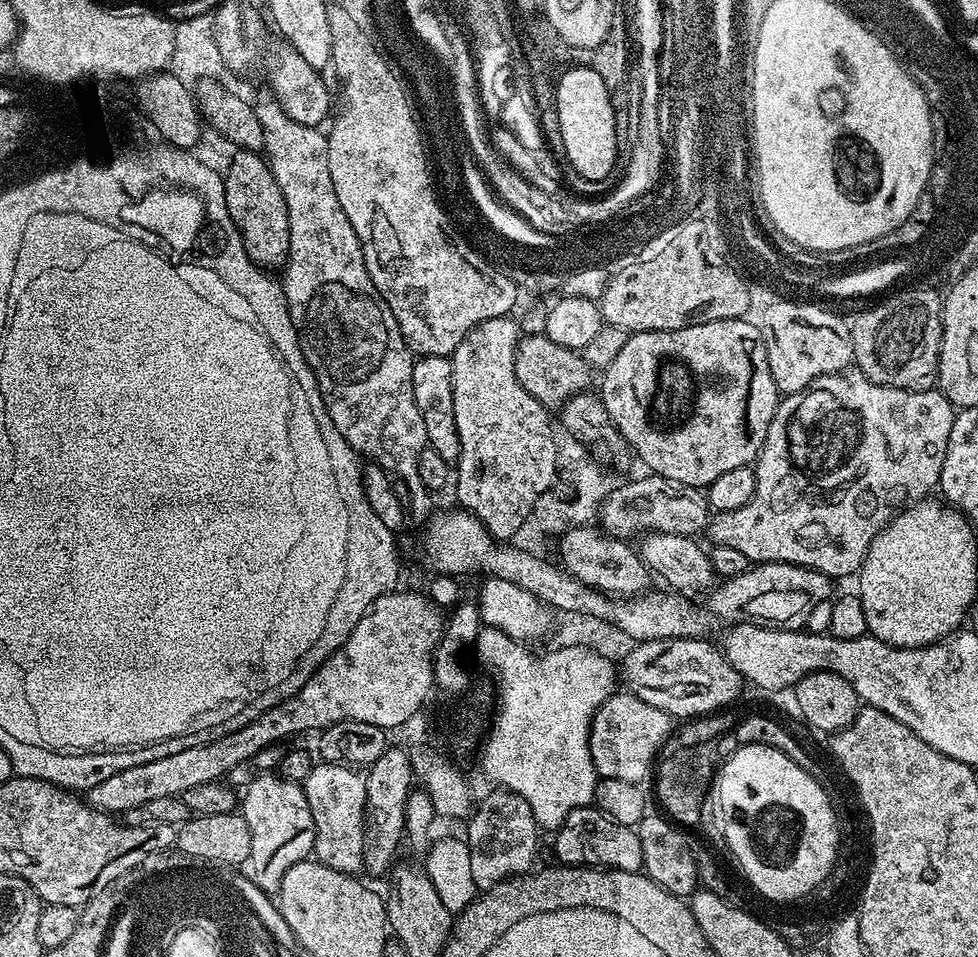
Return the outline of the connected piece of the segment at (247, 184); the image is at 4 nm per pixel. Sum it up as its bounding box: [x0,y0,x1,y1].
[224,149,290,270]

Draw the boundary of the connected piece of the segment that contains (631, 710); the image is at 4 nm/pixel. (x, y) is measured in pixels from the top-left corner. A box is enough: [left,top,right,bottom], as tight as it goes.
[590,690,673,784]

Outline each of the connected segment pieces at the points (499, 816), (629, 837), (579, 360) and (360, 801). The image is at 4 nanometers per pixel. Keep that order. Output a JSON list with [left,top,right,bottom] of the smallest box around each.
[[466,790,540,891],[555,806,644,872],[514,335,594,410],[302,763,365,874]]

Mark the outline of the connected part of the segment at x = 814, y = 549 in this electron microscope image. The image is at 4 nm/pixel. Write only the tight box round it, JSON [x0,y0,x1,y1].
[706,370,957,578]

